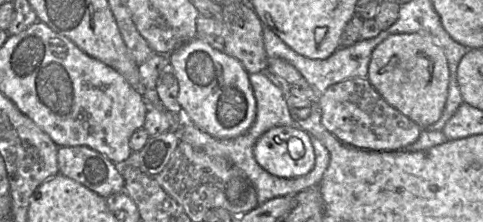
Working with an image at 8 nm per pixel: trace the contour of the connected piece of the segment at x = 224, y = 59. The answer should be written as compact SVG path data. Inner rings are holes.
M196 37L168 55L168 60L174 68L179 85L177 100L182 108L183 121L188 121L220 139L235 138L248 131L256 118L256 98L250 84L249 73L236 58L216 50Z

